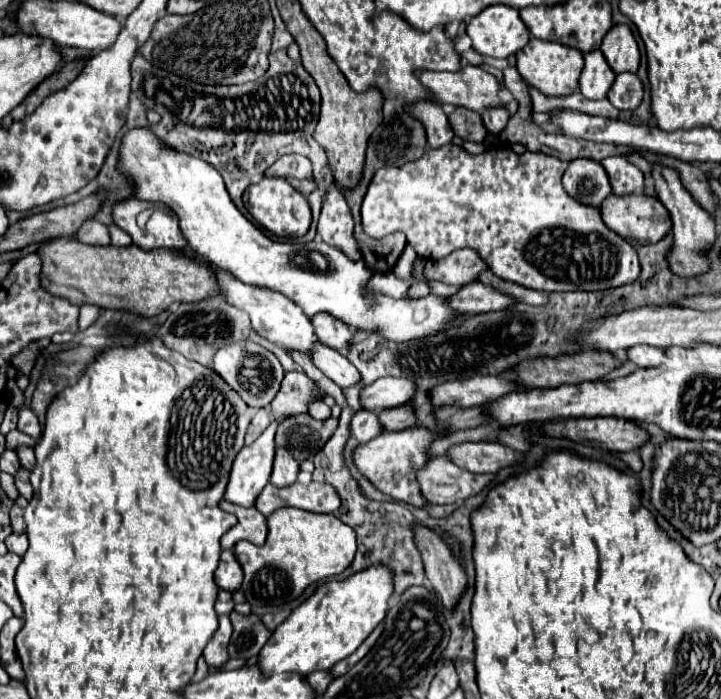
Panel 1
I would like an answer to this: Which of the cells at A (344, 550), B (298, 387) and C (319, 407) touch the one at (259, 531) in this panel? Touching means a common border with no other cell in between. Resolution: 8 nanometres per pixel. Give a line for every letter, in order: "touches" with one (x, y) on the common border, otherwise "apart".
A: touches (251, 542)
B: apart
C: apart

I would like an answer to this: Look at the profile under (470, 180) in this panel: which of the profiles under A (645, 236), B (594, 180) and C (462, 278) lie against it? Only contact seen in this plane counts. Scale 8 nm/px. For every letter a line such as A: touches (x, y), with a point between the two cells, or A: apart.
A: touches (614, 230)
B: touches (572, 196)
C: touches (472, 250)

